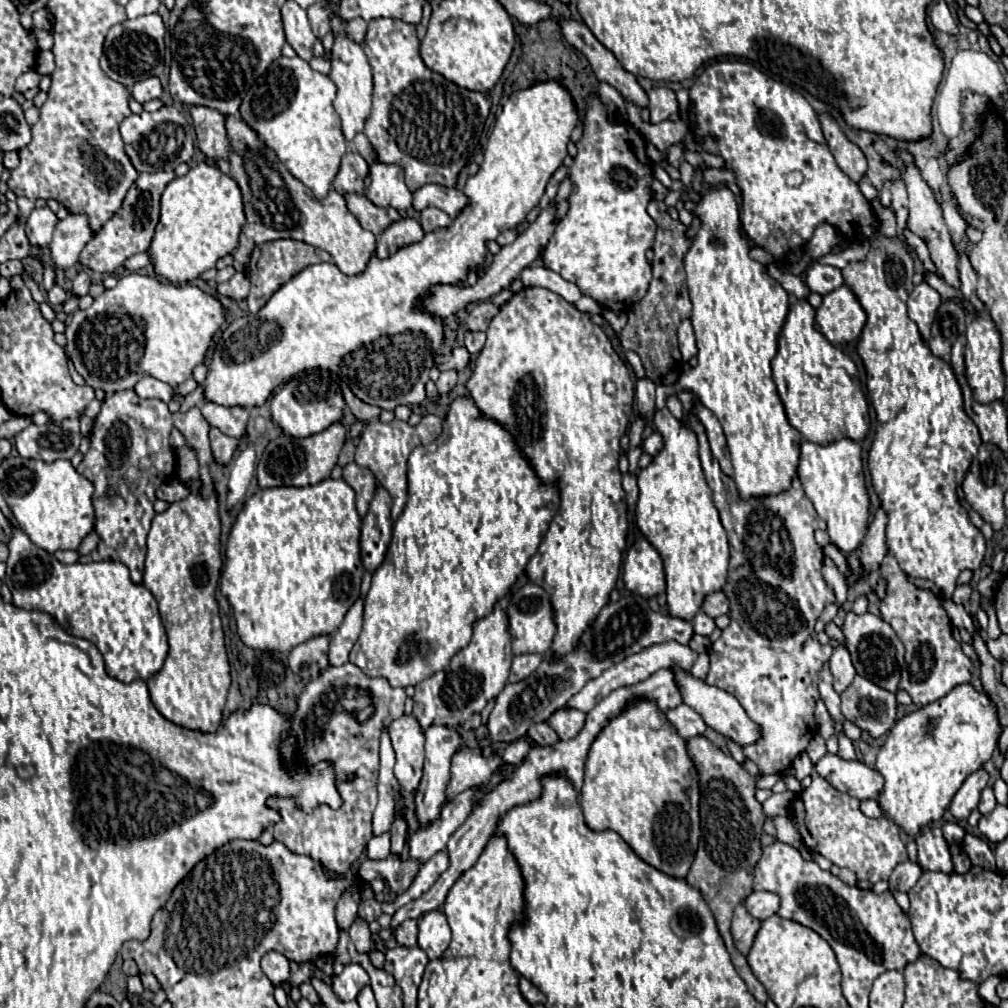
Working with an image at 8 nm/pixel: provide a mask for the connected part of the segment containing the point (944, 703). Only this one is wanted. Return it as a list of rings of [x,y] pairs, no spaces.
[[[970,683],[956,685],[942,699],[904,715],[890,729],[876,757],[876,769],[886,781],[880,793],[880,807],[888,819],[896,821],[908,835],[916,835],[920,827],[938,821],[964,777],[990,761],[1000,735],[1002,725],[990,695],[976,691]]]

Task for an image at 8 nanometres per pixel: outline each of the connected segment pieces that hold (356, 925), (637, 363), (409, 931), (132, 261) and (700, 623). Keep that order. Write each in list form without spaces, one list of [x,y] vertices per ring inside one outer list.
[[[358,918],[350,927],[349,935],[358,953],[368,953],[368,951],[372,949],[370,929],[368,929],[368,923],[366,923],[366,921]]]
[[[626,351],[625,357],[627,362],[631,365],[635,376],[637,376],[638,379],[646,377],[645,369],[642,365],[641,359],[635,352]]]
[[[406,919],[406,921],[394,931],[394,939],[396,939],[396,943],[402,945],[402,947],[414,947],[414,945],[416,945],[416,933],[418,933],[416,921],[414,921],[414,919]]]
[[[147,252],[136,254],[127,259],[123,265],[129,271],[138,271],[139,269],[151,264],[150,256]]]
[[[698,611],[698,613],[696,613],[696,617],[692,619],[692,627],[694,627],[694,633],[704,635],[704,637],[708,637],[708,635],[716,629],[714,619],[708,617],[704,611]]]

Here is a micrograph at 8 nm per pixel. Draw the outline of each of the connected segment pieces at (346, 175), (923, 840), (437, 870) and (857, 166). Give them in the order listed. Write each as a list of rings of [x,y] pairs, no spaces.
[[[348,151],[342,157],[340,171],[334,179],[334,189],[338,193],[364,193],[364,179],[368,177],[368,163],[356,151]]]
[[[926,827],[916,835],[918,843],[918,863],[924,871],[952,871],[952,859],[948,851],[948,843],[942,837],[940,827]]]
[[[440,851],[440,853],[436,853],[430,861],[426,861],[426,863],[420,867],[420,871],[416,873],[416,877],[414,877],[412,885],[408,887],[408,891],[404,891],[402,895],[398,895],[398,897],[394,899],[394,903],[384,903],[384,905],[382,905],[382,911],[392,915],[398,907],[402,907],[402,905],[406,905],[406,903],[422,897],[426,891],[430,891],[430,887],[436,883],[436,879],[438,879],[446,869],[448,869],[448,857],[446,857],[444,851]]]
[[[830,113],[820,115],[822,131],[826,137],[826,143],[830,147],[830,153],[834,155],[838,167],[852,179],[858,181],[866,173],[866,157],[858,145],[854,145],[838,125],[838,121]]]

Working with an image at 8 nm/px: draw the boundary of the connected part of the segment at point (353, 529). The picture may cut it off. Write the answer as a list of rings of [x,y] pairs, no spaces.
[[[324,479],[316,485],[308,487],[270,487],[270,489],[258,489],[242,507],[242,513],[238,513],[236,523],[232,525],[228,545],[226,545],[226,565],[222,571],[222,583],[220,591],[230,601],[238,625],[238,635],[244,645],[252,649],[272,649],[288,653],[296,645],[316,637],[316,635],[332,635],[348,609],[354,605],[354,601],[360,597],[360,583],[364,575],[364,567],[360,561],[360,515],[354,505],[354,489],[344,479]]]

